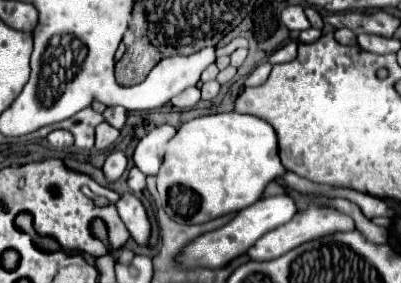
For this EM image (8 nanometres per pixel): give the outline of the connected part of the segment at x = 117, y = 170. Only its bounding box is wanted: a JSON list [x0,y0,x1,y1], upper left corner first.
[102,150,128,182]

